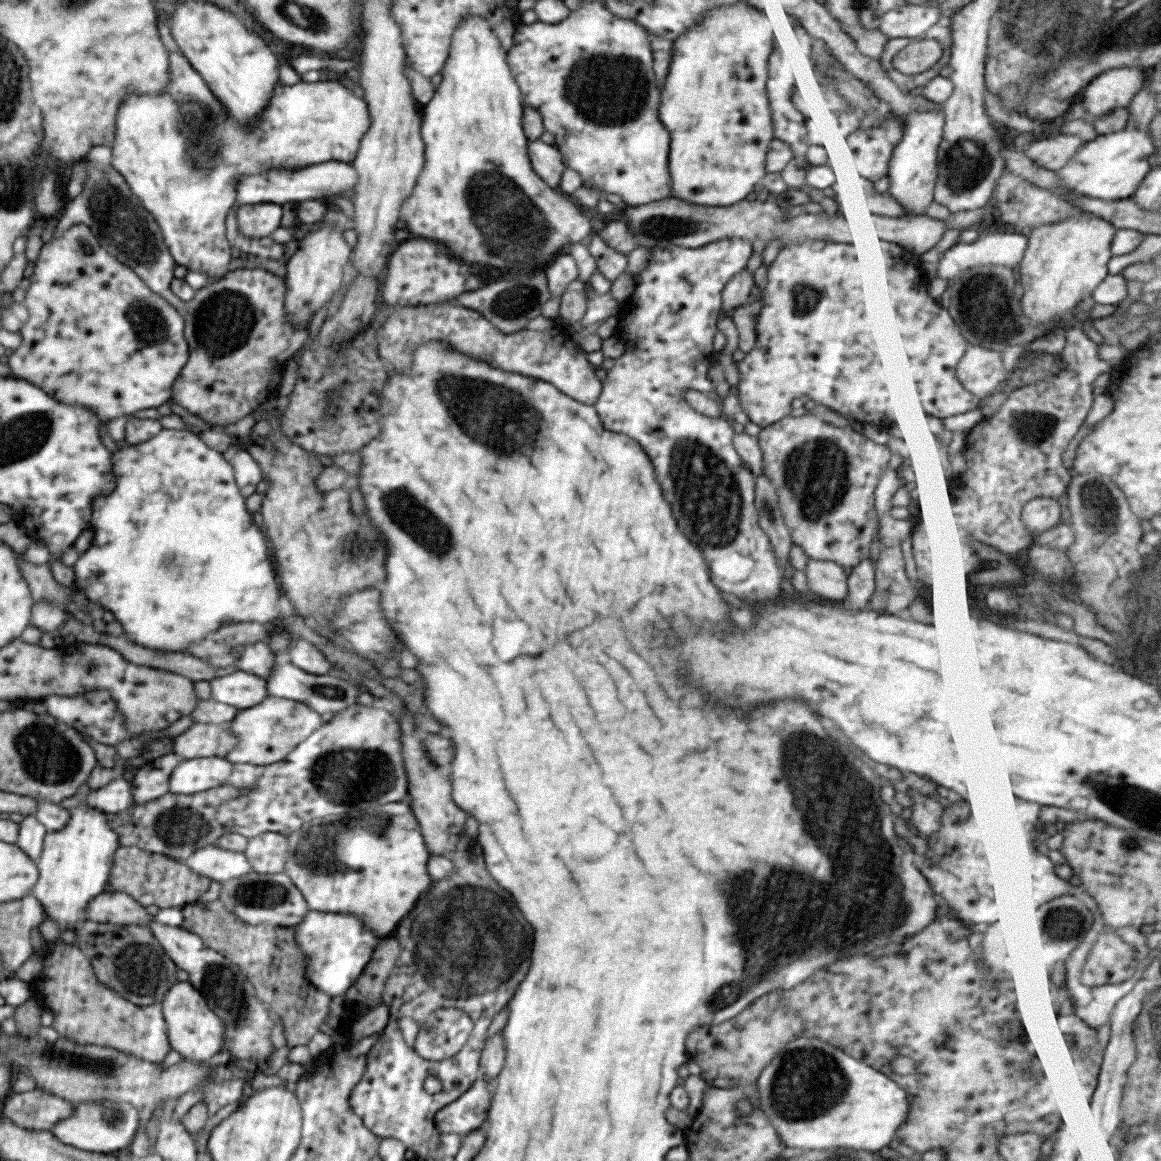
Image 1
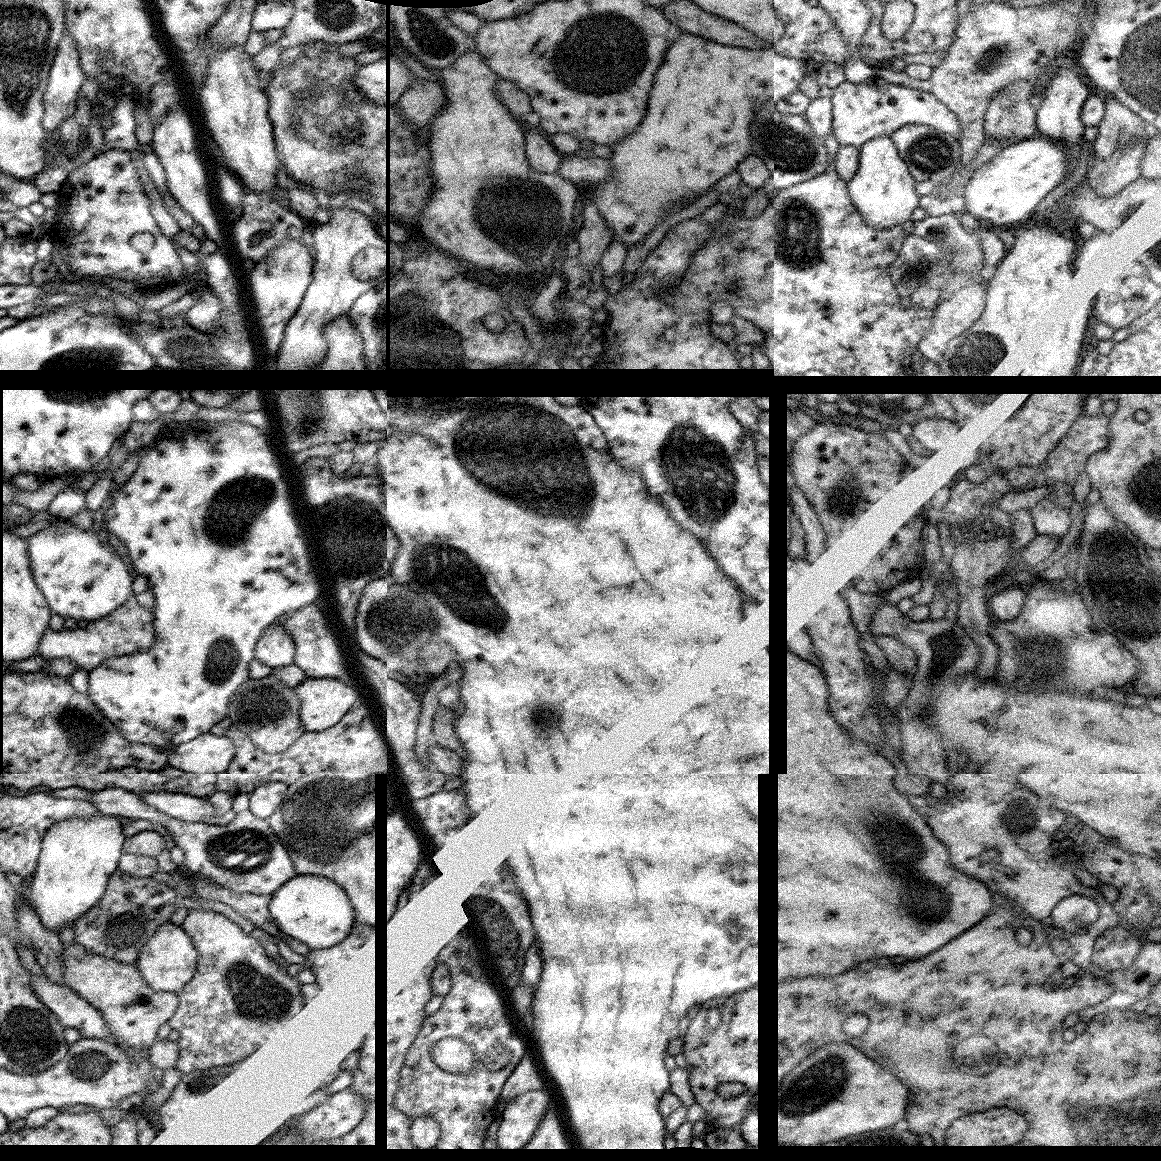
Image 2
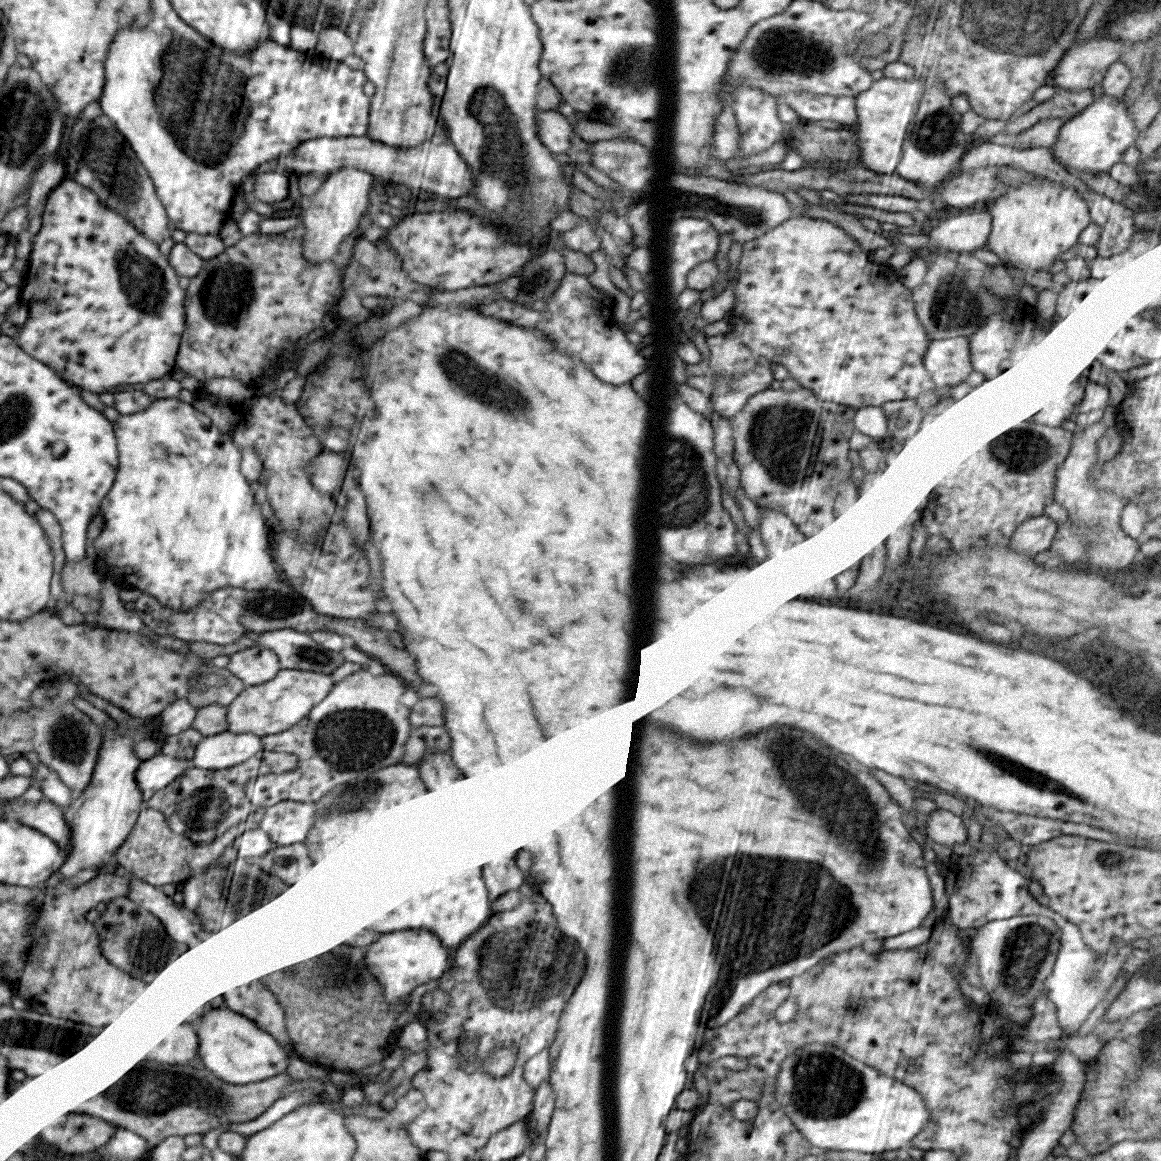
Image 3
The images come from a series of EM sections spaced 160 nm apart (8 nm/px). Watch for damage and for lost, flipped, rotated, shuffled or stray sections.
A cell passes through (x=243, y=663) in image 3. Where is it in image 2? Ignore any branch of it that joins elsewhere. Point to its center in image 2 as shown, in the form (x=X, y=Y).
(x=275, y=649)

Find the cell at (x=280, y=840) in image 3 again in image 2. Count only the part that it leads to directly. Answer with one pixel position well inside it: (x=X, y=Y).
(x=267, y=799)

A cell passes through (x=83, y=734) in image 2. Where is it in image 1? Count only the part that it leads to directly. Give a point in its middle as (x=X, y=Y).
(x=30, y=755)

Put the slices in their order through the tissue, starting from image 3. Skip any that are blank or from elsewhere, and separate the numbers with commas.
3, 1, 2

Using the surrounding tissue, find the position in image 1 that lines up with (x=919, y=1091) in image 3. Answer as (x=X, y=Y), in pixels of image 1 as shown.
(x=909, y=1091)

